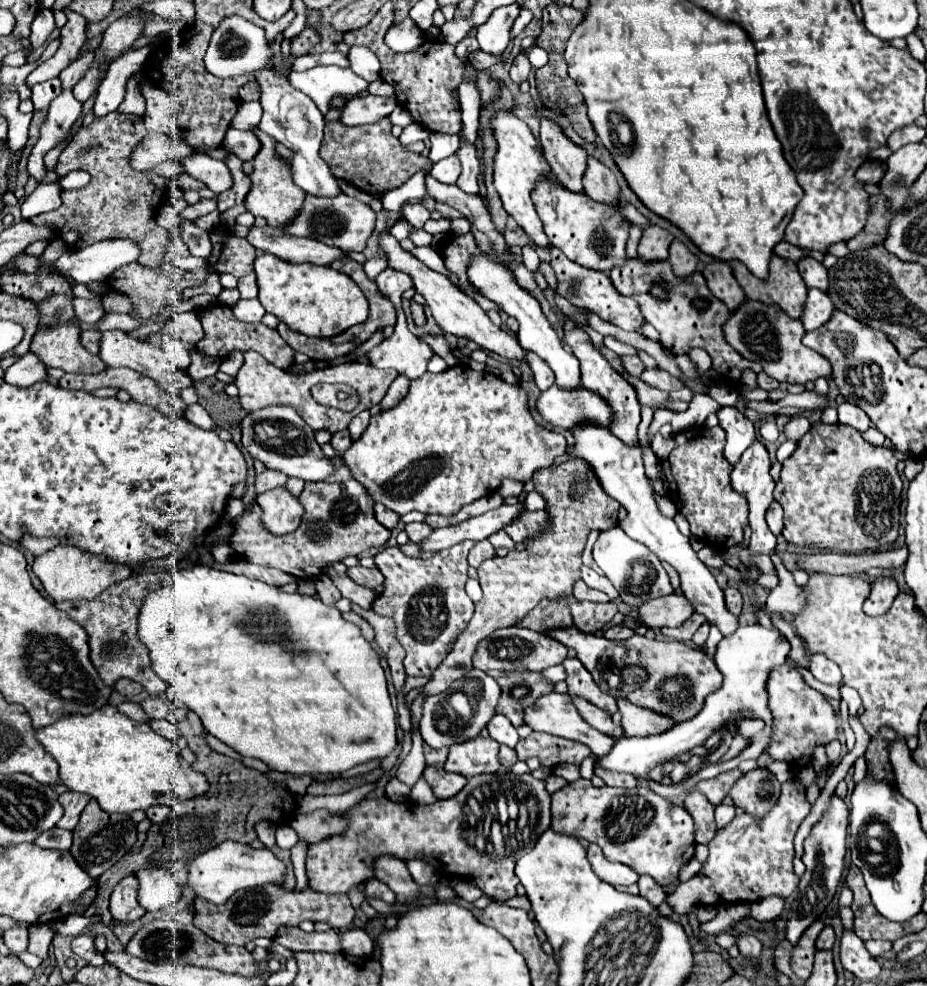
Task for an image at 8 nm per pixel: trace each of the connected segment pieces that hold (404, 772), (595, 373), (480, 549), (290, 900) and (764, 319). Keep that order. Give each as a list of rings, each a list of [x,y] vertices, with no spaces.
[[[417,733],[417,735],[413,735],[413,749],[411,749],[411,753],[399,763],[399,767],[397,767],[397,771],[395,771],[395,777],[397,777],[401,783],[405,783],[407,787],[413,787],[413,785],[419,781],[423,769],[425,769],[423,737],[421,737],[421,733]]]
[[[565,321],[563,325],[563,331],[565,331],[565,343],[573,349],[573,355],[579,359],[581,363],[581,385],[599,393],[607,403],[611,403],[611,409],[613,409],[613,425],[611,425],[611,433],[615,437],[619,437],[623,443],[629,443],[629,445],[635,445],[637,443],[637,425],[641,421],[641,413],[639,413],[639,399],[637,399],[637,393],[635,393],[635,387],[631,383],[627,383],[627,379],[621,375],[621,373],[615,373],[611,369],[611,363],[605,361],[605,357],[597,351],[597,347],[591,343],[589,335],[573,321]]]
[[[479,541],[475,543],[475,547],[469,551],[469,565],[471,567],[479,567],[483,561],[493,559],[495,557],[495,547],[489,541]]]
[[[261,885],[261,887],[241,889],[223,905],[213,905],[201,899],[195,901],[193,925],[219,943],[247,945],[255,937],[273,939],[277,935],[277,929],[295,927],[305,919],[325,921],[333,929],[347,929],[351,927],[353,917],[355,917],[355,909],[347,895],[315,893],[315,889],[311,889],[309,885],[303,891],[299,889],[287,891],[283,885]]]
[[[745,299],[725,321],[723,333],[727,337],[727,343],[735,351],[739,351],[745,359],[759,361],[763,371],[777,381],[807,383],[815,381],[817,377],[831,377],[829,361],[801,343],[805,335],[803,323],[785,315],[779,305],[767,305],[763,301]]]

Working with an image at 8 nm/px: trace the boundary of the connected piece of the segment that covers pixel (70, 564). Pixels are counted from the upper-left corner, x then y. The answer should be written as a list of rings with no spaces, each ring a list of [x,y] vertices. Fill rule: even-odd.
[[[57,545],[55,549],[47,551],[45,555],[35,557],[33,573],[41,579],[47,595],[53,601],[87,601],[99,597],[107,587],[111,587],[115,581],[127,579],[131,575],[131,569],[127,565],[115,565],[107,563],[101,557],[95,557],[91,553],[85,553],[77,547],[69,545]]]

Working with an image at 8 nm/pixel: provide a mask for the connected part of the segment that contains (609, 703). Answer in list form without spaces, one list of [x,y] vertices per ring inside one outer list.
[[[567,657],[563,661],[563,667],[565,667],[565,673],[567,673],[565,681],[569,685],[569,693],[571,695],[581,695],[581,697],[589,699],[591,703],[595,703],[597,707],[605,709],[607,713],[615,713],[617,711],[617,699],[607,695],[607,693],[603,693],[595,685],[593,677],[587,673],[587,669],[583,667],[583,663],[579,663],[577,657],[573,657],[573,659]]]

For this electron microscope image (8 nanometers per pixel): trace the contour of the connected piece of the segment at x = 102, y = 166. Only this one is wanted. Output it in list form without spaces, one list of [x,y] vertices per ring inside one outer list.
[[[117,111],[95,119],[89,127],[81,127],[65,151],[62,151],[55,170],[86,170],[91,174],[91,183],[77,191],[63,191],[63,205],[59,209],[35,215],[31,221],[39,225],[55,225],[59,237],[69,249],[83,249],[105,237],[131,237],[143,249],[139,263],[147,267],[159,267],[173,241],[173,235],[155,223],[155,215],[167,185],[163,177],[135,171],[127,161],[131,149],[143,139],[143,135],[147,135],[143,117],[123,115]]]

